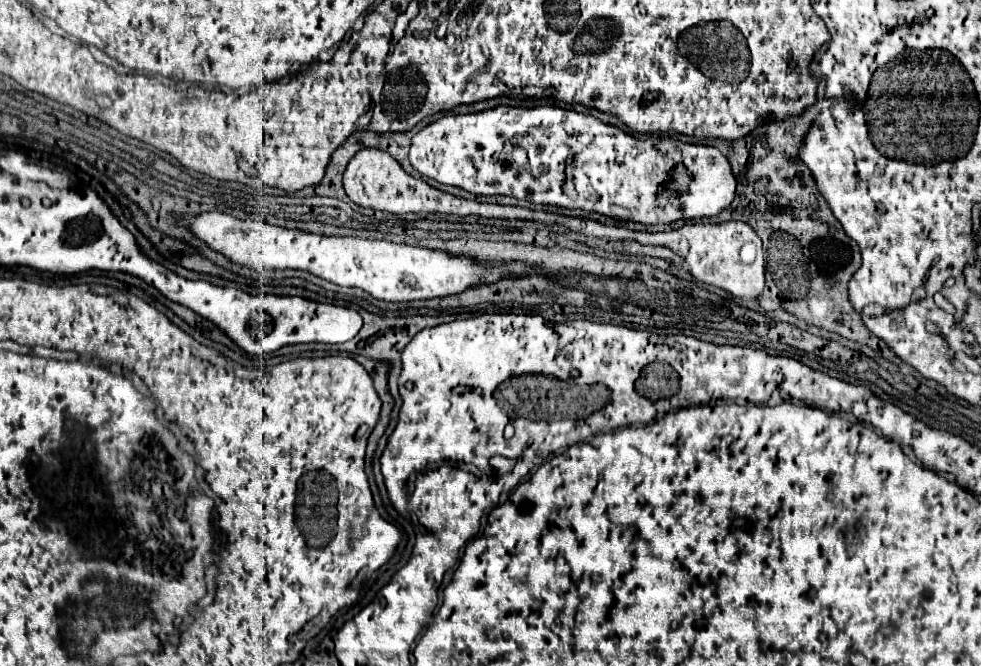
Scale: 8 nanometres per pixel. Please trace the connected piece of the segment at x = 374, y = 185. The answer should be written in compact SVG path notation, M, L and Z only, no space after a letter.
M363 148L351 158L351 162L347 164L343 172L343 186L345 186L347 196L355 204L373 208L373 210L391 212L391 214L417 212L453 214L454 211L455 196L443 194L441 190L429 186L421 178L413 178L399 166L399 162L391 154L377 148Z

